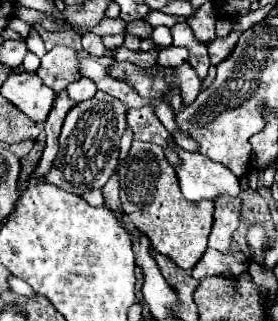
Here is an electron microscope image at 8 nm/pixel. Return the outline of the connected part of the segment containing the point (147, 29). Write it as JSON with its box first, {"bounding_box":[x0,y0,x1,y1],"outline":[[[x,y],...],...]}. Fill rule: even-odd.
{"bounding_box":[127,20,153,38],"outline":[[[137,20],[137,22],[131,22],[127,24],[127,34],[137,34],[137,38],[149,38],[153,32],[153,26],[145,20]]]}

